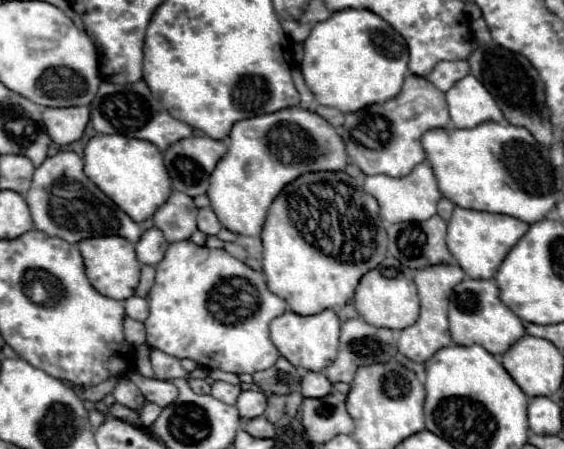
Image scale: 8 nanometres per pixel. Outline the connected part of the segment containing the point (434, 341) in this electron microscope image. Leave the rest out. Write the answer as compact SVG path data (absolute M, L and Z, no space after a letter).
M435 264L435 266L419 268L415 272L415 284L421 300L421 314L413 326L401 330L401 336L397 342L397 348L401 354L405 354L415 362L427 362L439 348L453 344L447 328L447 296L451 294L451 288L459 284L463 278L465 278L465 272L459 268L459 264Z

